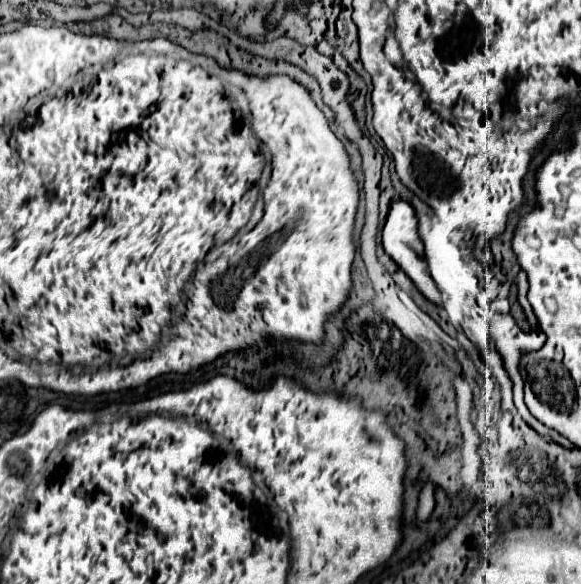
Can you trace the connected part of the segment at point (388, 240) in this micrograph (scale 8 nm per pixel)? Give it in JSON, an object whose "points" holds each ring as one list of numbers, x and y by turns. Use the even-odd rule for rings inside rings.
{"points":[[394,200,394,204,390,206,390,214,388,214,388,220,386,220,386,226,382,230,382,246,386,250,386,254,410,276,410,280,416,284,416,288,436,306,442,306,442,292,436,288,430,272,428,272,428,266,424,262,424,244,418,236,418,218,414,214,414,208,404,202,404,200]]}

